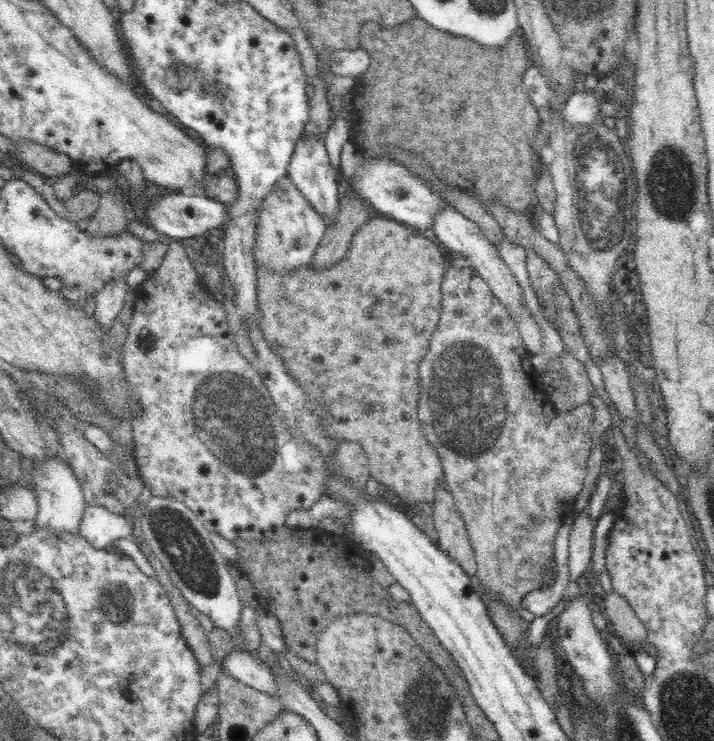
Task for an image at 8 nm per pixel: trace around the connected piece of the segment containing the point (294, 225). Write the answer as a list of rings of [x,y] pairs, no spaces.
[[[284,176],[265,196],[258,211],[256,239],[252,255],[258,265],[266,265],[272,271],[285,273],[307,266],[323,239],[327,225],[322,216],[311,206],[305,196]]]

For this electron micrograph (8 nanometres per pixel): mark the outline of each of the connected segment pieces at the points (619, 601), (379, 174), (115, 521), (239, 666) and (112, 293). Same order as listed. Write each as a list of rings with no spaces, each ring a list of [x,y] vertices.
[[[616,591],[605,596],[606,613],[610,623],[626,647],[633,647],[640,641],[643,648],[649,643],[645,625],[636,617],[630,603]]]
[[[352,140],[344,144],[340,167],[342,186],[352,187],[360,197],[366,199],[374,207],[379,216],[385,216],[429,233],[435,215],[445,208],[445,200],[422,178],[410,173],[408,168],[392,158],[364,159],[360,149],[356,149],[356,144]]]
[[[85,504],[78,532],[94,548],[114,547],[118,538],[131,538],[134,525],[124,515],[112,514],[99,504]]]
[[[232,652],[225,658],[222,664],[224,673],[228,673],[231,678],[244,684],[245,686],[263,692],[266,696],[275,697],[277,694],[277,680],[268,669],[267,664],[262,662],[257,656],[249,652]]]
[[[114,278],[95,295],[94,319],[102,329],[108,330],[114,318],[120,314],[128,288],[127,278]]]

